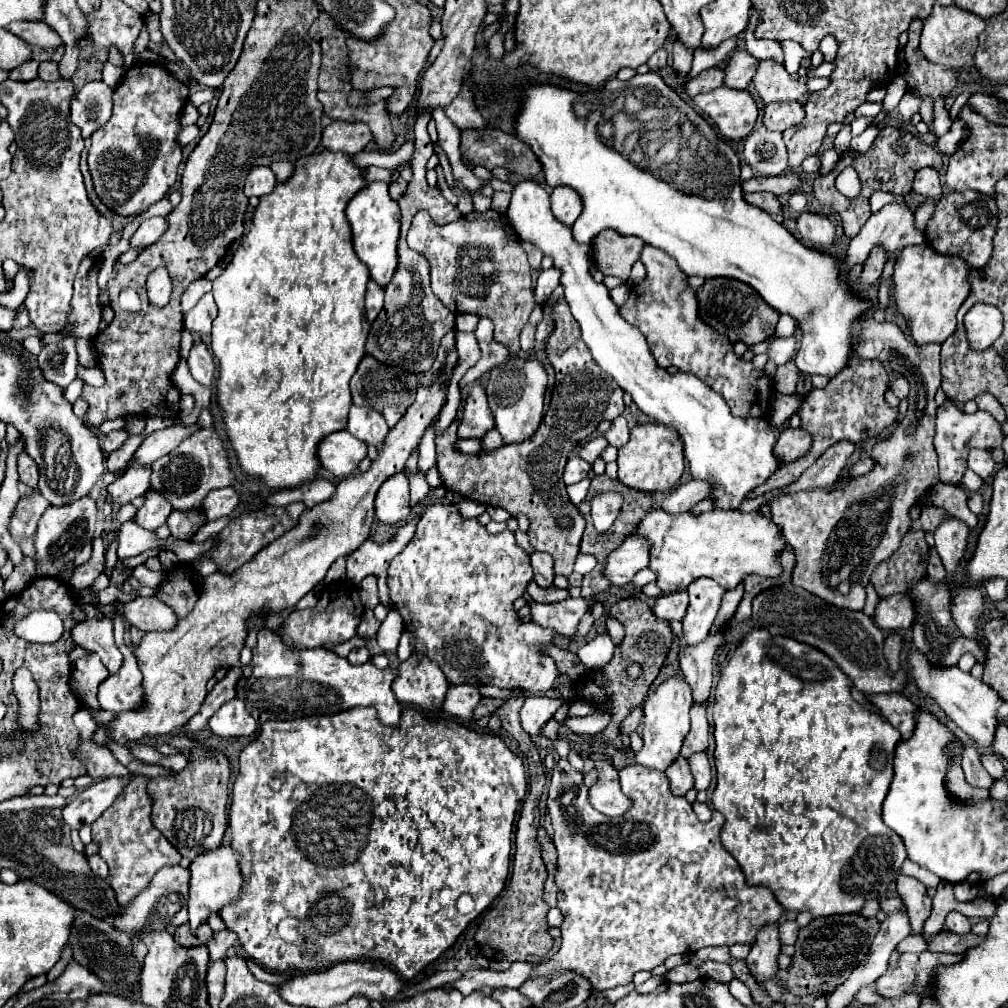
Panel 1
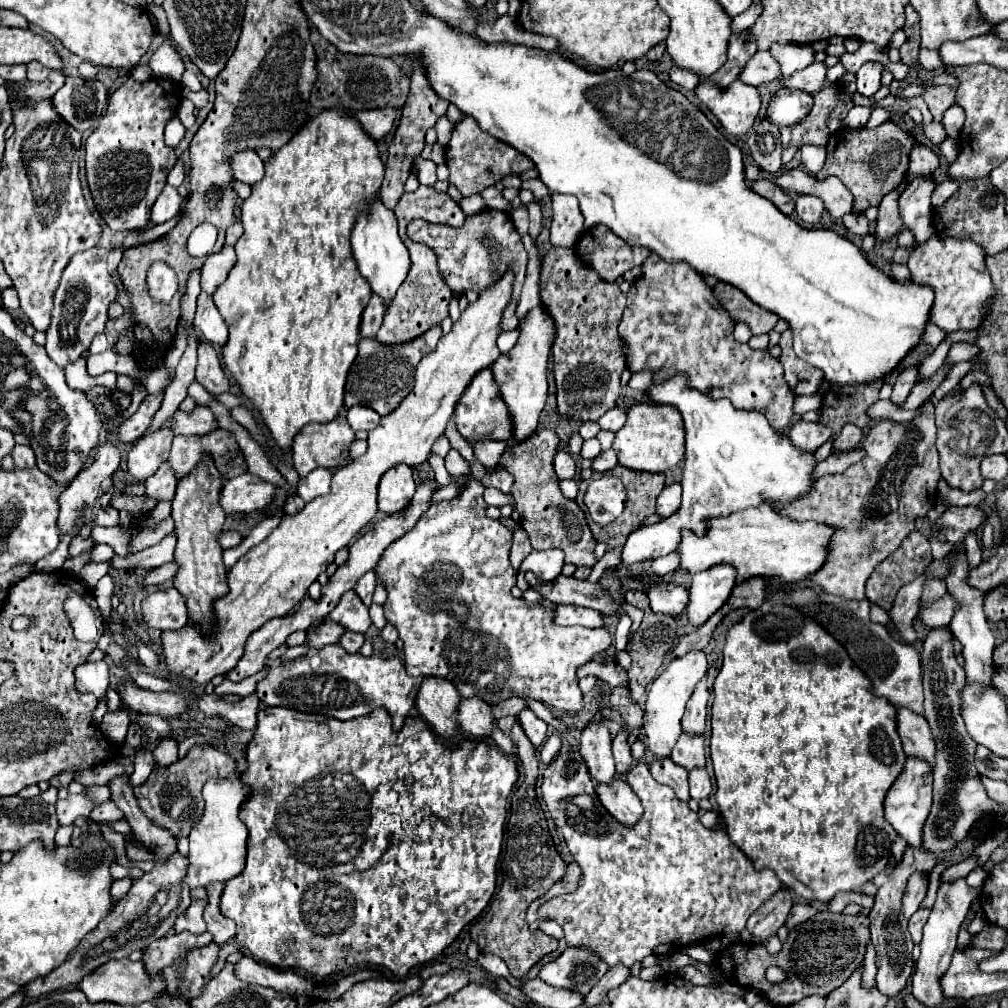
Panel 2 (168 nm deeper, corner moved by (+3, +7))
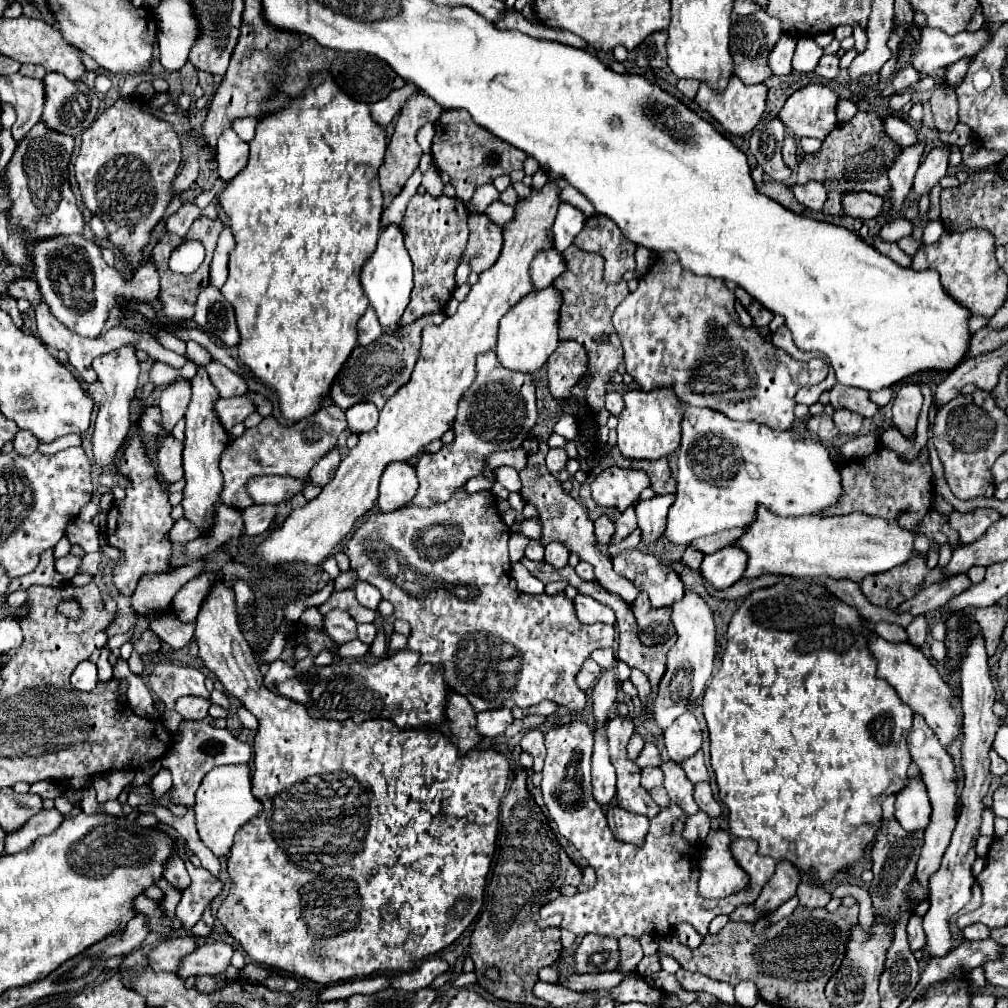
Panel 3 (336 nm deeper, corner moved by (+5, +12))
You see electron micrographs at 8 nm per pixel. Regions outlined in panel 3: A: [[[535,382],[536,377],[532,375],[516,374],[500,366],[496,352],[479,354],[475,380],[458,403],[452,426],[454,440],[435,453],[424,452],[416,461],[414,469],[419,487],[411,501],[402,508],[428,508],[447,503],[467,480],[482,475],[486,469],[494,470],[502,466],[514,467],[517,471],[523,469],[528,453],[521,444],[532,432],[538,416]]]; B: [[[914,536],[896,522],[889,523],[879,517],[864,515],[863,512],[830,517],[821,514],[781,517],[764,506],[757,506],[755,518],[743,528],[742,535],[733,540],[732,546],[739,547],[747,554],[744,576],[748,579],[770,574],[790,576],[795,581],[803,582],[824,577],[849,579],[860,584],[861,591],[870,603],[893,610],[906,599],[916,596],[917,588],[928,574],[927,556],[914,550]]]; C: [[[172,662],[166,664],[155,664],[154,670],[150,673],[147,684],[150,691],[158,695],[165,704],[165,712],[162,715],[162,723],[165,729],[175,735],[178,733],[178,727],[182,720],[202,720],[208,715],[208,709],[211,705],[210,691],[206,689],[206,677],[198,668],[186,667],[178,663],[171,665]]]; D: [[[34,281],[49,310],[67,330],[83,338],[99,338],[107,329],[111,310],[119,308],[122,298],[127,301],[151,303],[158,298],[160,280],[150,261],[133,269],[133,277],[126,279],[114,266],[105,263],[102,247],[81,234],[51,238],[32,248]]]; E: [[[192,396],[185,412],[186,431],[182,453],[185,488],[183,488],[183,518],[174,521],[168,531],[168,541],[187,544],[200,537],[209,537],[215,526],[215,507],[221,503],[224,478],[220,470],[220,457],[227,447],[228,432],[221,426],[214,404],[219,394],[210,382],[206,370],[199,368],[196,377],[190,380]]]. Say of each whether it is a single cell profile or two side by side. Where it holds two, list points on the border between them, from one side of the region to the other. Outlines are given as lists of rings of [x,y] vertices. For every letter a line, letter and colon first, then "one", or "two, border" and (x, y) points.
A: two, border (521, 448), (495, 450), (483, 462), (487, 468)
B: two, border (915, 551), (904, 562), (896, 566), (867, 574), (860, 583)
C: two, border (209, 699), (196, 695), (180, 696), (173, 703), (173, 707), (174, 711), (181, 718)
D: one
E: two, border (183, 518), (186, 518), (199, 531), (201, 536)

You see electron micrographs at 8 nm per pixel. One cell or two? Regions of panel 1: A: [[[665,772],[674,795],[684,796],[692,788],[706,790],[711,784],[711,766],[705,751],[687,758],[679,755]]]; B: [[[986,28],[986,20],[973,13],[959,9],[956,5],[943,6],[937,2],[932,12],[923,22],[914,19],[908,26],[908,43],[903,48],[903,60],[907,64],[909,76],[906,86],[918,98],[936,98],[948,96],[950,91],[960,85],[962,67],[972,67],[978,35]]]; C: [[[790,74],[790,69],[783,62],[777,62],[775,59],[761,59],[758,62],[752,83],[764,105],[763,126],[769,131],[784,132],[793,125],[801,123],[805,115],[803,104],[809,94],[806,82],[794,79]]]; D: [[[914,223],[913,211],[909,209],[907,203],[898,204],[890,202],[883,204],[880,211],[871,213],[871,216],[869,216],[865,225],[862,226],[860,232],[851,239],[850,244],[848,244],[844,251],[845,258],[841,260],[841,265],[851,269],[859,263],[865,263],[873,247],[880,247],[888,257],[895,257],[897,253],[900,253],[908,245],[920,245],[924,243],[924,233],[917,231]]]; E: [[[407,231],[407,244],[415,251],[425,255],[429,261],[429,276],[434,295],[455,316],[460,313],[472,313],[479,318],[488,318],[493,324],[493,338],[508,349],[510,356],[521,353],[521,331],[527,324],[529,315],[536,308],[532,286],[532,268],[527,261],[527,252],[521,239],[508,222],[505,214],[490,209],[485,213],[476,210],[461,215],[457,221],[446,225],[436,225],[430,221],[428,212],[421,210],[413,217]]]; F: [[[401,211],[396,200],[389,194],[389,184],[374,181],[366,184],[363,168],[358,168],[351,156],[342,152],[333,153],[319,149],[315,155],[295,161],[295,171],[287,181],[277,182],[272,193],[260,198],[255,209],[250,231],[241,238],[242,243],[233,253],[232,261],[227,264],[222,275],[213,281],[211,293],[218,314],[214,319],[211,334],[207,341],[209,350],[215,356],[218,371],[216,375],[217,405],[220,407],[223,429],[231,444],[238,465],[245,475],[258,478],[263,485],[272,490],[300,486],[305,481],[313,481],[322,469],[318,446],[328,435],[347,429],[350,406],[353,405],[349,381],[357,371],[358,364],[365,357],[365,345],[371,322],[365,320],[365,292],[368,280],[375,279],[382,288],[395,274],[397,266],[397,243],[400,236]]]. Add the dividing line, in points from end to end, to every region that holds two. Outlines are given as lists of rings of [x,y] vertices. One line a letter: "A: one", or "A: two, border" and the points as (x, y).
A: two, border (687, 758), (687, 763), (694, 780), (693, 787)
B: two, border (923, 22), (918, 40), (919, 50), (932, 62), (952, 69), (958, 74)
C: two, border (803, 101), (784, 100), (770, 102), (764, 106)
D: one
E: one
F: two, border (365, 183), (351, 197), (344, 213), (350, 227), (353, 251), (368, 269), (371, 278)

